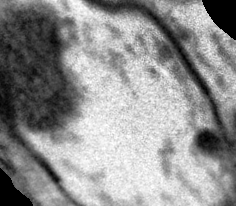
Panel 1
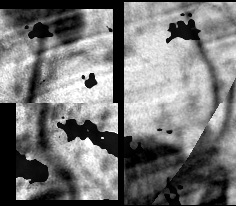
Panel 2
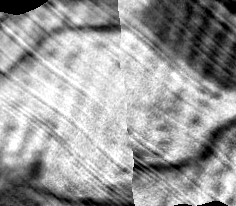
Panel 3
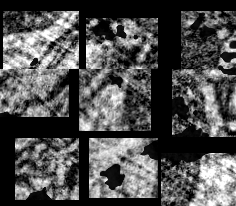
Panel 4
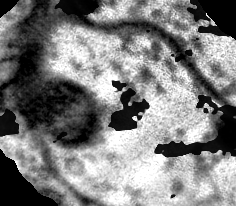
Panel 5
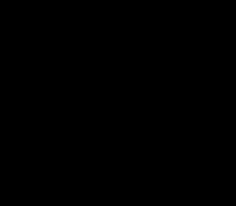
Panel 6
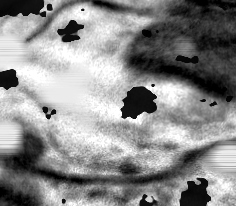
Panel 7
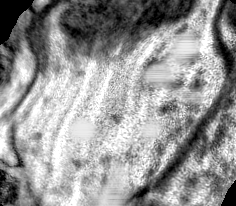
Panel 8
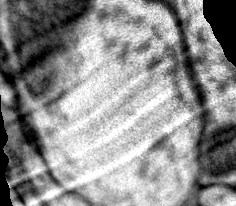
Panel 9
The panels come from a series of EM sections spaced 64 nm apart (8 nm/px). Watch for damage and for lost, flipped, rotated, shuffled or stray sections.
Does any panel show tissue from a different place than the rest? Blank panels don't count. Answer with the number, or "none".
4

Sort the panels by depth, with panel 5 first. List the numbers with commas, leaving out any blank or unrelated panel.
5, 2, 7, 1, 3, 8, 9

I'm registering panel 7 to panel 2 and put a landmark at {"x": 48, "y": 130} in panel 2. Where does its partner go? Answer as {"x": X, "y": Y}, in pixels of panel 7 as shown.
{"x": 148, "y": 173}

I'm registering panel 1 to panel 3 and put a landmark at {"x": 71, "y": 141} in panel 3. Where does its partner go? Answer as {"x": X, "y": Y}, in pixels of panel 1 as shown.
{"x": 162, "y": 128}

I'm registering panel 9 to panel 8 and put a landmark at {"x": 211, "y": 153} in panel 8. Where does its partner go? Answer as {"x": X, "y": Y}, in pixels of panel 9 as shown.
{"x": 211, "y": 64}

